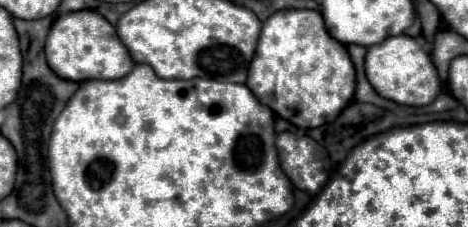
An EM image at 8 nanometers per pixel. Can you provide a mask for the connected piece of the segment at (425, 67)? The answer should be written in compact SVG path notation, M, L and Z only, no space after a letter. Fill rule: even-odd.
M396 35L386 39L380 45L368 47L366 53L366 79L374 87L374 91L400 105L412 105L412 107L424 107L434 101L434 97L440 91L440 79L436 75L436 67L430 59L430 55L418 45L416 39L408 35Z

